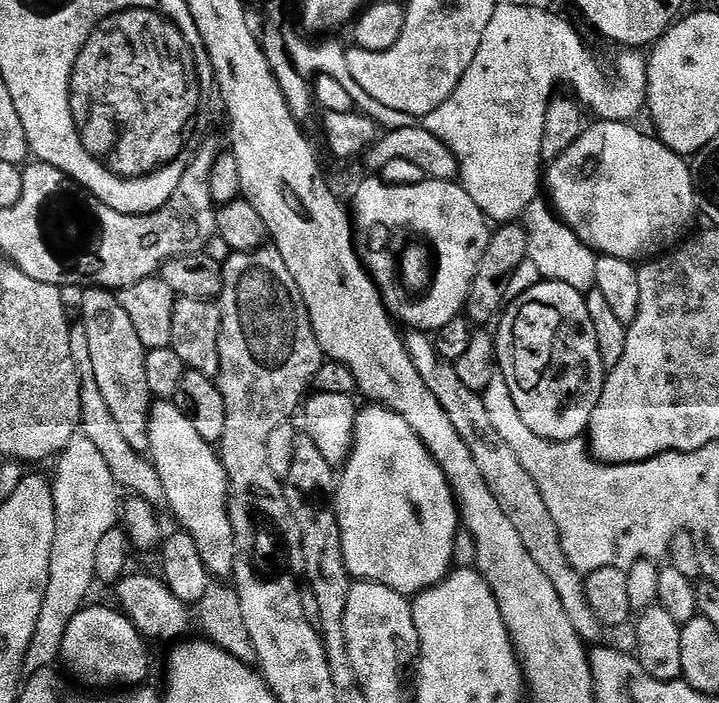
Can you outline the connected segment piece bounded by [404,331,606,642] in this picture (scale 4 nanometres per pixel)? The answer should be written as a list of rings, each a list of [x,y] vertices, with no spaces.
[[[423,331],[407,333],[404,336],[404,348],[410,354],[414,362],[414,370],[426,382],[426,390],[438,398],[442,410],[446,412],[450,422],[454,422],[454,430],[462,434],[462,442],[470,446],[470,454],[474,454],[474,462],[478,462],[478,470],[482,470],[482,478],[486,478],[486,486],[490,486],[490,494],[498,498],[498,506],[502,506],[506,518],[514,522],[514,530],[518,530],[518,538],[530,550],[530,558],[542,566],[542,574],[554,582],[554,590],[558,590],[558,602],[562,602],[562,610],[570,618],[574,630],[580,635],[581,640],[591,642],[606,632],[600,619],[590,610],[590,602],[586,602],[586,590],[584,589],[584,576],[566,558],[566,550],[562,550],[562,538],[558,534],[558,526],[554,526],[554,518],[550,518],[550,510],[546,510],[546,501],[534,486],[534,478],[526,474],[526,466],[518,462],[518,454],[506,446],[502,434],[494,430],[490,422],[490,414],[486,414],[484,397],[479,392],[470,390],[462,378],[458,378],[455,367],[448,364],[440,357],[438,349],[432,345],[432,340]]]

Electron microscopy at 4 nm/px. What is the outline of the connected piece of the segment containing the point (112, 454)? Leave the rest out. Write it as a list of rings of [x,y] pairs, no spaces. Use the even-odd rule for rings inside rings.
[[[76,326],[70,331],[70,354],[76,363],[76,373],[80,379],[80,423],[83,435],[98,446],[102,458],[106,458],[106,466],[110,466],[110,474],[114,474],[117,485],[121,489],[129,488],[132,494],[139,494],[143,499],[152,502],[163,497],[162,482],[149,459],[127,445],[126,438],[118,430],[118,422],[114,422],[114,414],[110,414],[110,406],[102,399],[102,390],[98,390],[98,382],[94,382],[94,365],[90,362],[90,342],[86,342],[83,327]]]

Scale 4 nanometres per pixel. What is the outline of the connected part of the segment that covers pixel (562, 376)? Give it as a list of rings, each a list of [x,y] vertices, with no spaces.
[[[541,279],[540,283],[533,286],[532,289],[526,290],[518,299],[509,303],[503,309],[502,315],[499,317],[498,325],[500,329],[495,329],[494,339],[496,342],[496,363],[498,371],[503,374],[506,386],[510,386],[510,394],[514,406],[518,406],[518,414],[522,418],[522,422],[526,422],[526,426],[530,426],[530,430],[534,430],[534,434],[538,434],[544,440],[578,440],[581,439],[588,431],[588,423],[594,414],[594,406],[598,406],[598,398],[602,398],[602,390],[604,389],[604,377],[606,369],[602,364],[602,357],[598,350],[597,335],[594,334],[594,325],[590,320],[587,310],[587,302],[585,293],[579,292],[574,286],[568,286],[562,281],[552,281]]]

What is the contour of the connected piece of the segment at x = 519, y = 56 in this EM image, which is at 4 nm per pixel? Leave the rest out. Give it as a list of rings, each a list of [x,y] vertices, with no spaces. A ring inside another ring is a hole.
[[[497,3],[496,9],[494,10],[494,18],[490,18],[490,23],[486,26],[486,30],[482,30],[482,42],[478,42],[478,54],[474,54],[474,62],[470,62],[470,70],[466,70],[466,74],[462,74],[462,82],[458,82],[454,94],[450,94],[450,98],[446,98],[446,102],[442,102],[442,106],[438,106],[438,110],[434,110],[430,115],[423,117],[422,120],[423,128],[430,130],[430,134],[434,134],[434,138],[438,138],[442,141],[454,154],[454,158],[460,167],[460,174],[458,177],[459,183],[470,194],[470,198],[474,198],[474,202],[482,209],[489,221],[495,222],[500,226],[509,222],[519,221],[530,204],[537,200],[539,192],[536,191],[538,191],[539,188],[541,191],[542,188],[542,161],[540,159],[540,151],[542,150],[542,130],[546,122],[546,110],[557,95],[556,87],[558,87],[559,84],[580,84],[580,96],[578,95],[579,103],[583,105],[587,111],[589,108],[594,114],[593,117],[601,120],[623,120],[625,122],[632,122],[635,121],[634,118],[640,111],[642,113],[645,111],[646,101],[648,99],[648,57],[640,50],[624,50],[621,51],[621,53],[621,56],[616,60],[616,69],[613,70],[611,76],[611,74],[600,65],[599,58],[596,57],[590,49],[584,48],[583,38],[576,33],[570,21],[563,20],[562,17],[555,16],[554,13],[547,12],[544,8],[531,8],[528,4]]]

